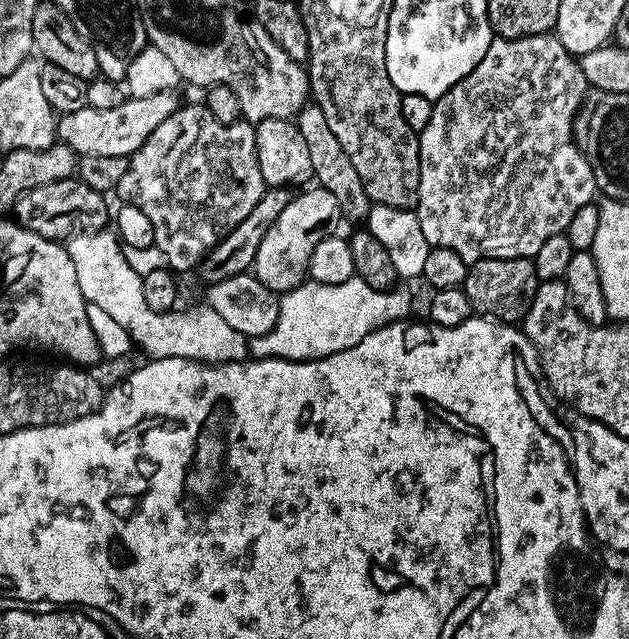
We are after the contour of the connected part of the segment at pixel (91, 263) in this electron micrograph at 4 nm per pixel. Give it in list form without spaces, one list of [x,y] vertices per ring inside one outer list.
[[[106,227],[96,231],[75,233],[68,238],[67,248],[71,255],[71,263],[75,263],[75,279],[79,279],[79,291],[83,291],[86,302],[94,304],[116,320],[127,331],[132,344],[137,349],[141,348],[146,358],[178,357],[191,359],[202,363],[220,363],[222,361],[244,361],[247,357],[247,339],[235,327],[231,327],[219,315],[219,311],[210,309],[208,304],[201,303],[198,309],[190,313],[156,313],[147,307],[143,299],[143,276],[137,274],[124,258],[122,244],[114,230]]]

